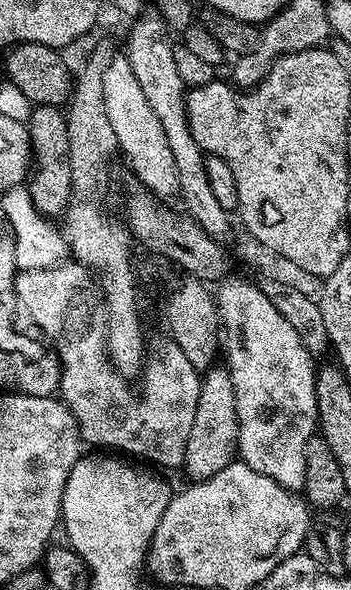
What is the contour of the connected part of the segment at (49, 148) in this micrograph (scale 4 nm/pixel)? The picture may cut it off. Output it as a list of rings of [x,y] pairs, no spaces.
[[[33,105],[29,111],[27,122],[29,131],[29,146],[33,149],[31,158],[35,168],[27,181],[30,198],[40,213],[50,219],[57,219],[69,208],[69,196],[73,190],[71,183],[71,167],[69,166],[69,140],[67,139],[67,117],[56,105]]]

